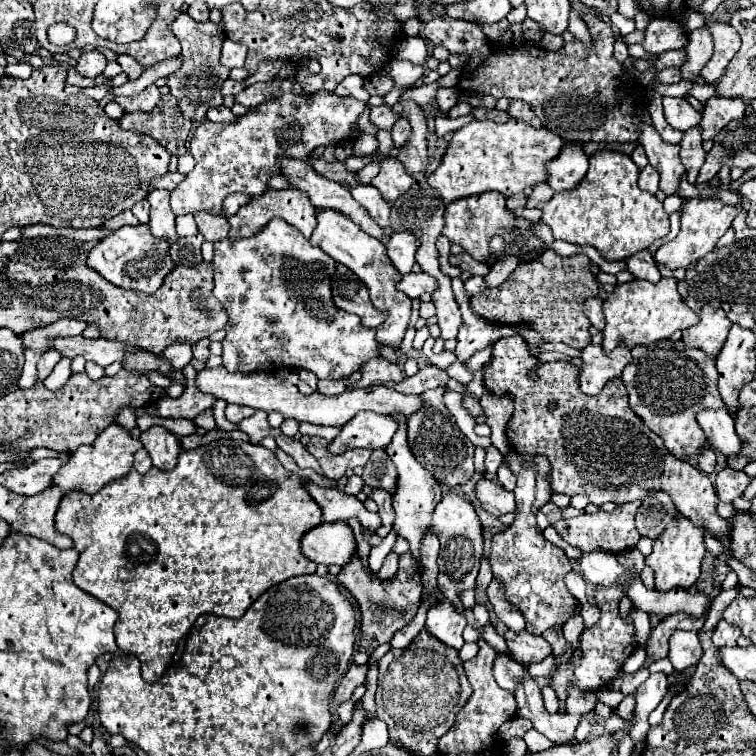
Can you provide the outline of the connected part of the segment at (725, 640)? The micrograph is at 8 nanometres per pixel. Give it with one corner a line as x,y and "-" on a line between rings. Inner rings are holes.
721,620
713,632
713,644
719,646
719,648
725,648
725,646
737,646
737,638
741,636
741,630
739,626
733,626
725,620

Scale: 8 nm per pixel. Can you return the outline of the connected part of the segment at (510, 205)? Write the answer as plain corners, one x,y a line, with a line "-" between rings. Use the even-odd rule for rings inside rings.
523,192
523,194
513,194
507,198
507,210
517,210
517,208
525,208
527,204
527,198
529,198
529,192

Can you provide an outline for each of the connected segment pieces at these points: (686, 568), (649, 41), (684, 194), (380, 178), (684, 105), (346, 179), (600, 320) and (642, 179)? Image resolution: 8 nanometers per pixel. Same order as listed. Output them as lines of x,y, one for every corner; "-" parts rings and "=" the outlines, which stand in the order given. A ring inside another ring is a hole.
679,514
679,526
667,526
663,538
653,542
651,556
645,558
645,564
655,574
655,590
667,592
671,588
691,588
701,574
701,560
705,556
705,530
691,526
687,518
=
657,18
651,20
645,32
643,48
651,54
663,54
669,50
681,50
689,42
687,34
681,30
681,26
671,18
=
684,173
681,177
681,184
679,189
679,194
681,198
692,199
700,195
700,191
696,184
690,184
687,181
686,174
=
387,158
381,162
381,172
371,180
371,184
393,206
395,200
411,188
411,176
407,176
403,166
399,166
397,158
=
663,98
663,114
667,118
667,124
681,132
701,122
701,112
695,110
685,98
=
309,156
307,160
309,160
309,164
313,166
313,170
315,170
319,176
323,176
323,178
327,178
327,180
333,180
333,182
349,188
349,190
355,188
357,184
361,184
361,182
357,180
357,174
355,174
355,172
349,172
343,162
327,162
323,156
319,156
319,158
=
587,298
587,302
583,304
583,312
585,316
589,318
589,322
597,328
597,330
603,330
605,326
605,318
603,318
603,300
601,298
=
647,164
641,170
641,174
639,174
639,188
647,190
649,194
655,194
659,190
659,172
651,164

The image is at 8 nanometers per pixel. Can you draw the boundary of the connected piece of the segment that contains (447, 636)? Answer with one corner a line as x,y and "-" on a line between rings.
441,600
437,602
429,612
427,612
427,624
425,628
435,634
435,638
439,638
443,644
453,646
453,648
461,648
465,644
461,632
467,626
467,620
461,612
455,610
455,606
449,600

